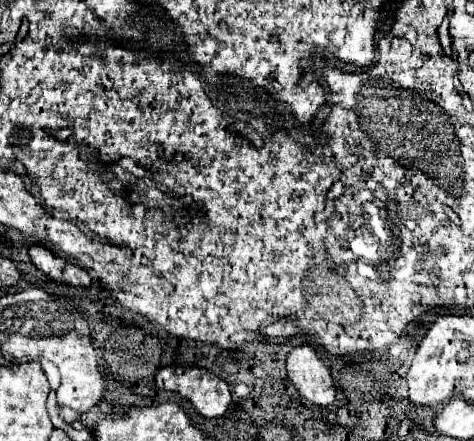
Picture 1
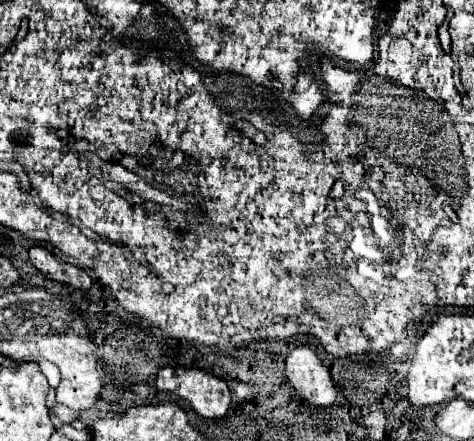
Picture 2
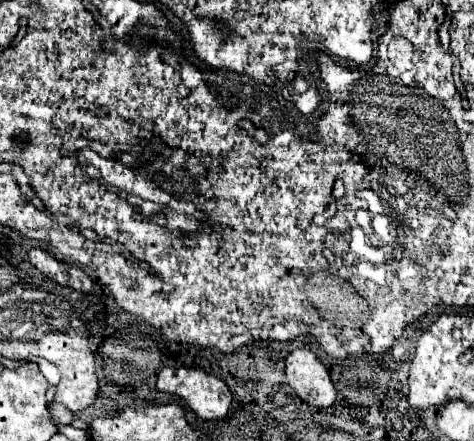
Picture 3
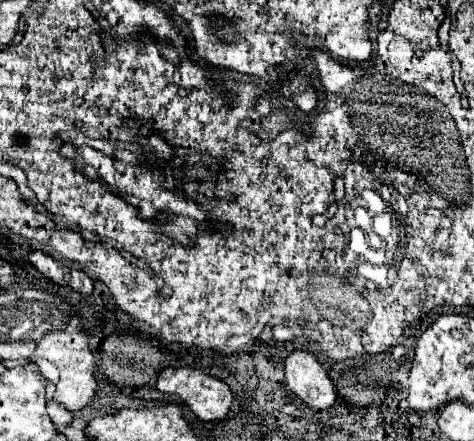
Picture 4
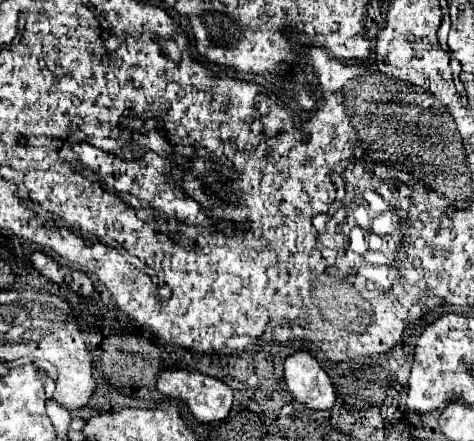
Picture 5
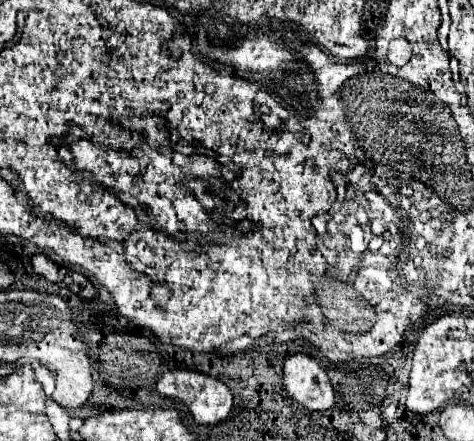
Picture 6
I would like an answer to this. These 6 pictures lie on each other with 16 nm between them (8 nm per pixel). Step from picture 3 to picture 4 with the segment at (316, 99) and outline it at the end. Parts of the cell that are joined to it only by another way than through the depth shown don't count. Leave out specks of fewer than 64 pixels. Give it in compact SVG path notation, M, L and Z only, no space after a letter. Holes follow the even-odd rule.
M306 90L306 92L302 92L302 94L290 96L290 100L294 100L296 106L298 106L304 114L310 114L310 112L316 108L316 104L318 104L318 92L316 92L316 90Z

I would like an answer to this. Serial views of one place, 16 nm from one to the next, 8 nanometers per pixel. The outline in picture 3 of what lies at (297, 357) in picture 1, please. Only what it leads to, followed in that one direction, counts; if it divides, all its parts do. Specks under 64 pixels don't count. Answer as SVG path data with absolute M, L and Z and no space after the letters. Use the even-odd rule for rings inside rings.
M296 348L288 354L286 378L294 392L310 406L328 408L336 400L336 388L326 366L308 348Z

